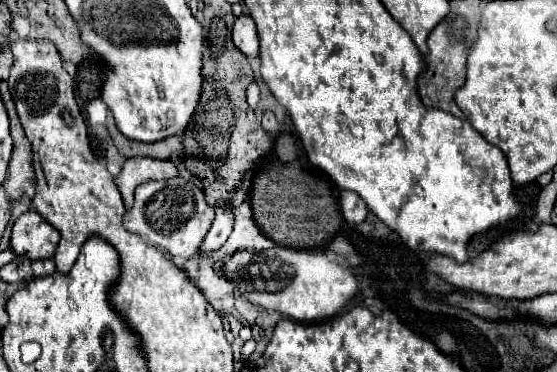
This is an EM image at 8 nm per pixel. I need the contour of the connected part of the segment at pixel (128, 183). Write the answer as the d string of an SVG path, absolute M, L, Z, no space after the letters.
M132 157L126 159L122 173L116 177L116 185L122 191L126 209L132 207L134 189L150 179L172 179L178 177L178 169L172 161L158 161L152 157Z

